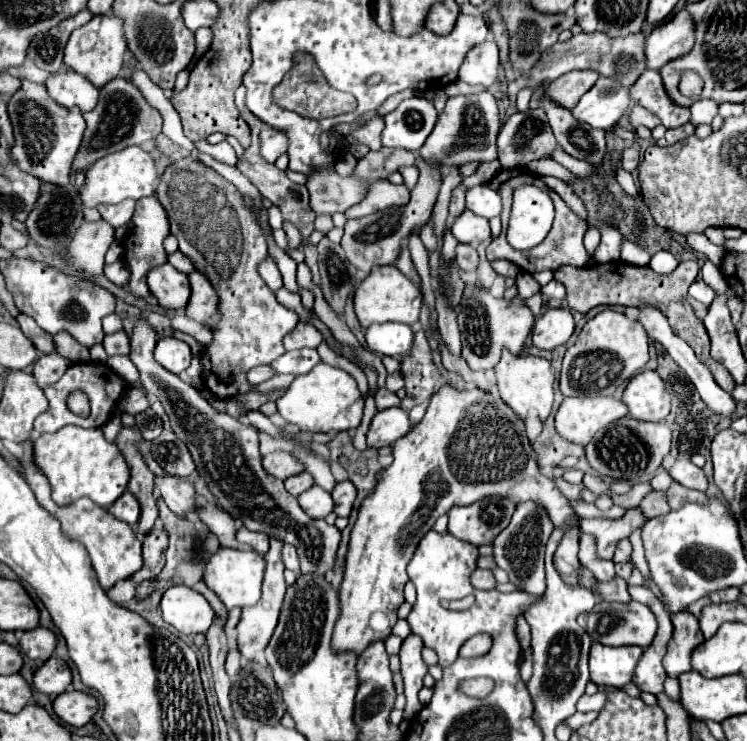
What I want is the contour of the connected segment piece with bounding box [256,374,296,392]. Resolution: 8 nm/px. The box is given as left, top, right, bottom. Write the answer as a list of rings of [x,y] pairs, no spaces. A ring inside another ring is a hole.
[[[276,374],[276,376],[274,376],[274,378],[270,378],[268,382],[264,382],[264,384],[256,386],[256,390],[270,392],[270,390],[274,390],[274,388],[288,388],[288,386],[292,384],[292,380],[294,380],[294,378],[296,378],[294,374]]]

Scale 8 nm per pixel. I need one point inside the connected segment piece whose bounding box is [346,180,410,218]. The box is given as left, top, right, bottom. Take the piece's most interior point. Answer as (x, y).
(382, 195)

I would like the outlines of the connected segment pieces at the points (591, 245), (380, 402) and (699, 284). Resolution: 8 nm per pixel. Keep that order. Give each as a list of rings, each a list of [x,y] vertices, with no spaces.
[[[588,226],[588,232],[586,232],[586,236],[584,236],[584,246],[586,246],[586,250],[588,250],[590,254],[594,254],[594,250],[598,248],[598,244],[600,244],[600,232],[598,232],[594,226]]]
[[[386,388],[378,390],[376,396],[374,396],[374,400],[376,400],[376,408],[378,410],[386,410],[386,408],[392,408],[392,406],[400,406],[400,398],[394,392],[388,392]]]
[[[700,278],[690,286],[690,290],[688,290],[688,294],[692,296],[692,298],[696,298],[698,302],[706,302],[706,304],[710,304],[712,300],[714,300],[714,292],[712,292],[712,288],[708,288]]]

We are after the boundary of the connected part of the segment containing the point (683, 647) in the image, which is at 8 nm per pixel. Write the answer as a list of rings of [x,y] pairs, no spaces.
[[[690,612],[672,614],[672,626],[674,626],[674,632],[666,648],[664,668],[668,676],[680,676],[682,672],[692,670],[692,664],[690,664],[692,650],[696,648],[696,644],[704,642],[704,636],[702,636],[698,618]]]

